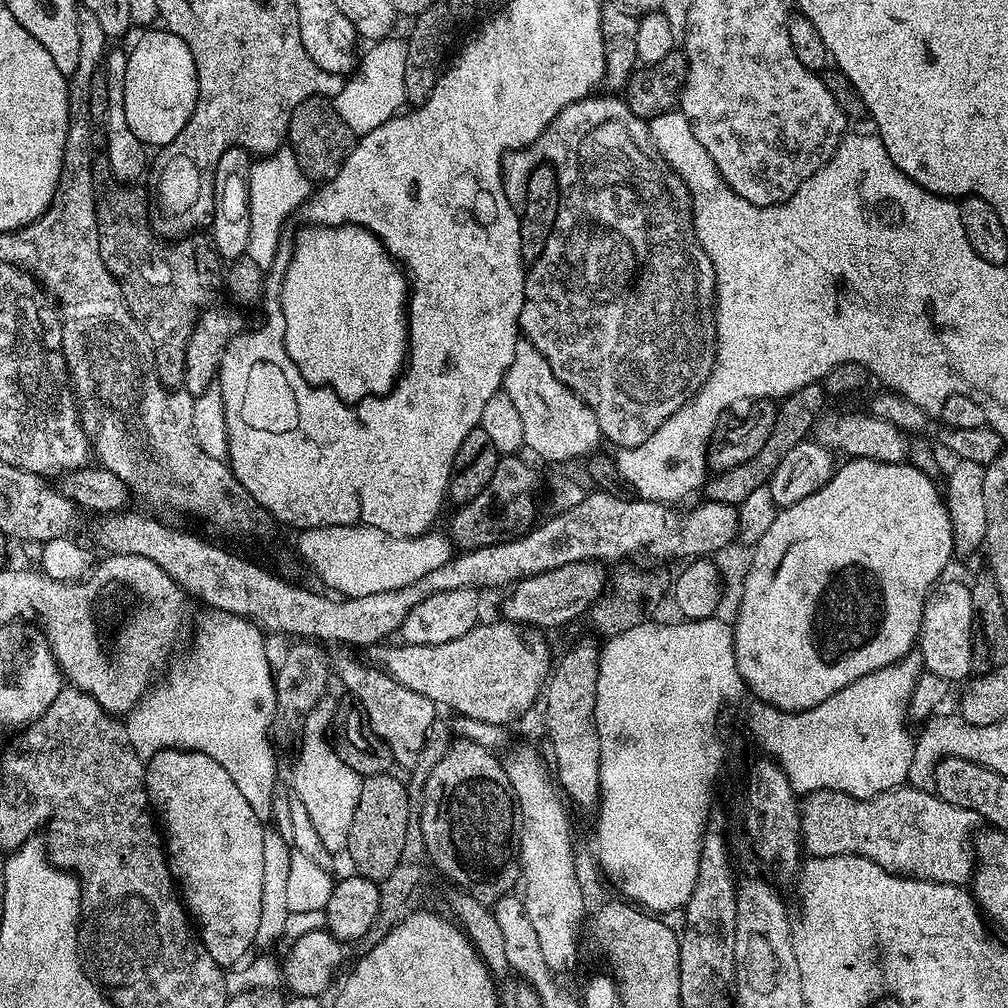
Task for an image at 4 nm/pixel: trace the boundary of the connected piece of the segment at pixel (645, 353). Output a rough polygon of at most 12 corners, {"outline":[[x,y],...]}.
{"outline":[[623,99],[562,109],[520,332],[633,448],[710,378],[716,275]]}

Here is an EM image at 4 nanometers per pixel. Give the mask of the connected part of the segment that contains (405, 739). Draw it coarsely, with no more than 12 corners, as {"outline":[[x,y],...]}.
{"outline":[[335,661],[397,765],[412,766],[437,705],[379,668]]}

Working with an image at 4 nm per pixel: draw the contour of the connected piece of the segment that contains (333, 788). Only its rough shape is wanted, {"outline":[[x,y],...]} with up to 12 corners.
{"outline":[[337,701],[304,721],[291,787],[324,846],[343,853],[361,776],[328,735]]}

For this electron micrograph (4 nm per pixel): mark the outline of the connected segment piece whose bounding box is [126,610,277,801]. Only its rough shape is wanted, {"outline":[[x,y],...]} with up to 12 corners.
{"outline":[[205,611],[127,717],[142,758],[212,756],[255,801],[276,768],[261,629]]}

